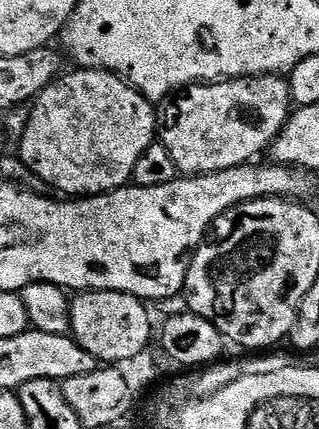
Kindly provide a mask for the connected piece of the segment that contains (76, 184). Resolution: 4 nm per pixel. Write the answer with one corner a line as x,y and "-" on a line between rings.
76,68
75,73
64,72
58,81
51,84
43,93
35,98
30,106
31,118
27,121
27,126
23,129
23,138
19,141
17,156
24,165
28,165
35,175
43,181
44,186
52,185
55,189
60,189
60,194
66,195
71,199
81,197
95,197
99,193
111,193
114,189
124,188
132,180
134,168
141,155
145,154
146,149
157,141
157,109
152,102
148,101
138,89
134,89
130,83
118,77
115,73
106,73
103,69
80,69

